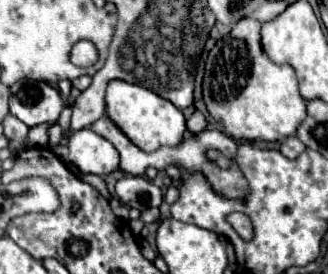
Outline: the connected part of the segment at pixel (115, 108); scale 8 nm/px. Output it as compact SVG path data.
M112 81L106 89L106 115L124 131L124 135L142 151L156 151L158 147L176 147L182 143L186 119L178 107L154 91L126 81Z

